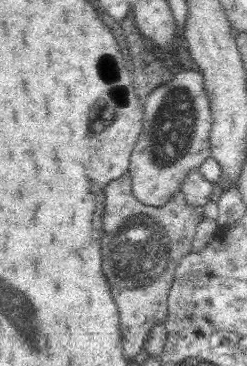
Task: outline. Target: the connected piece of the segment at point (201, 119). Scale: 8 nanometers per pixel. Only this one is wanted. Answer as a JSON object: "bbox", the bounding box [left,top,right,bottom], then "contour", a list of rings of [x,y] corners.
{"bbox":[129,68,211,206],"contour":[[[181,68],[171,80],[161,82],[143,102],[143,130],[139,132],[129,156],[129,178],[133,196],[149,206],[167,204],[185,182],[185,176],[211,156],[211,108],[205,96],[203,74]]]}

